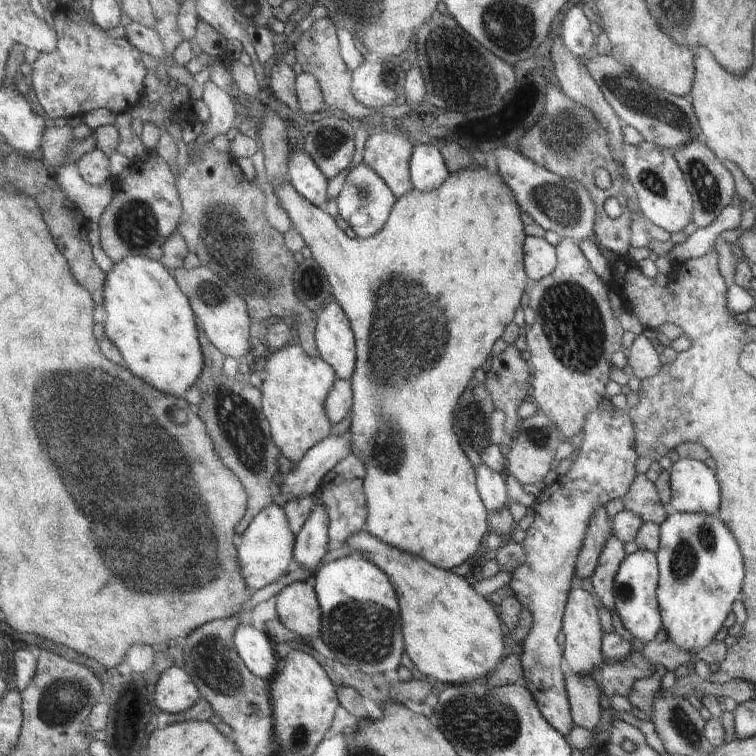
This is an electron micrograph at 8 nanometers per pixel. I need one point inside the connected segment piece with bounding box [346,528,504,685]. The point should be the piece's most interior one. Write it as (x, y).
(452, 634)

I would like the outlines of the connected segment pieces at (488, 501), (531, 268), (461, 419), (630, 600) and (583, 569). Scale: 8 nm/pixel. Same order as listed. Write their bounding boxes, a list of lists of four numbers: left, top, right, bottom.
[[475,464,514,513],[525,236,557,281],[452,380,495,454],[614,549,663,643],[577,506,613,578]]

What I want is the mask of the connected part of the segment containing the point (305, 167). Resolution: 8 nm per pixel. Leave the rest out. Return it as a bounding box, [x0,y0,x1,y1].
[288,152,328,207]

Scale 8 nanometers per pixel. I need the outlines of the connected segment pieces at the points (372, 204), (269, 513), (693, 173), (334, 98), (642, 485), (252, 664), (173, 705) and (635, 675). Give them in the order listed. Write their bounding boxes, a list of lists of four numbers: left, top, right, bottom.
[[336,162,397,239],[238,501,296,594],[674,138,736,229],[295,18,371,123],[623,475,668,525],[232,621,276,678],[155,667,202,714],[596,651,658,698]]

